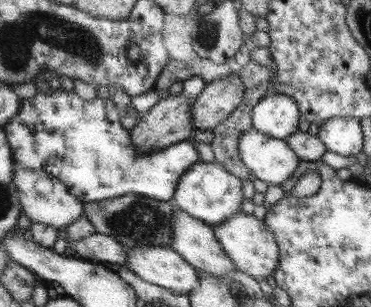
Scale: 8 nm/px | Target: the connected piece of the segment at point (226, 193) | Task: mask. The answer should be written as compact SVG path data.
M198 161L189 167L180 182L177 183L175 195L172 197L174 206L179 207L183 212L193 218L204 222L206 225L217 225L230 218L234 214L241 212L241 180L239 177L225 172L224 166L219 166L215 162Z

